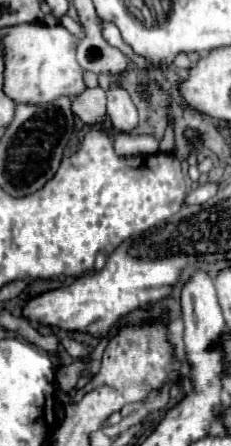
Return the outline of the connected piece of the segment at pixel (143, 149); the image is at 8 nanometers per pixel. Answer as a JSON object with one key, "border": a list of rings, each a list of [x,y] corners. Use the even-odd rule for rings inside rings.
{"border":[[[113,131],[111,139],[117,145],[117,153],[121,157],[133,157],[133,155],[153,155],[157,153],[159,141],[151,135],[123,135]]]}

